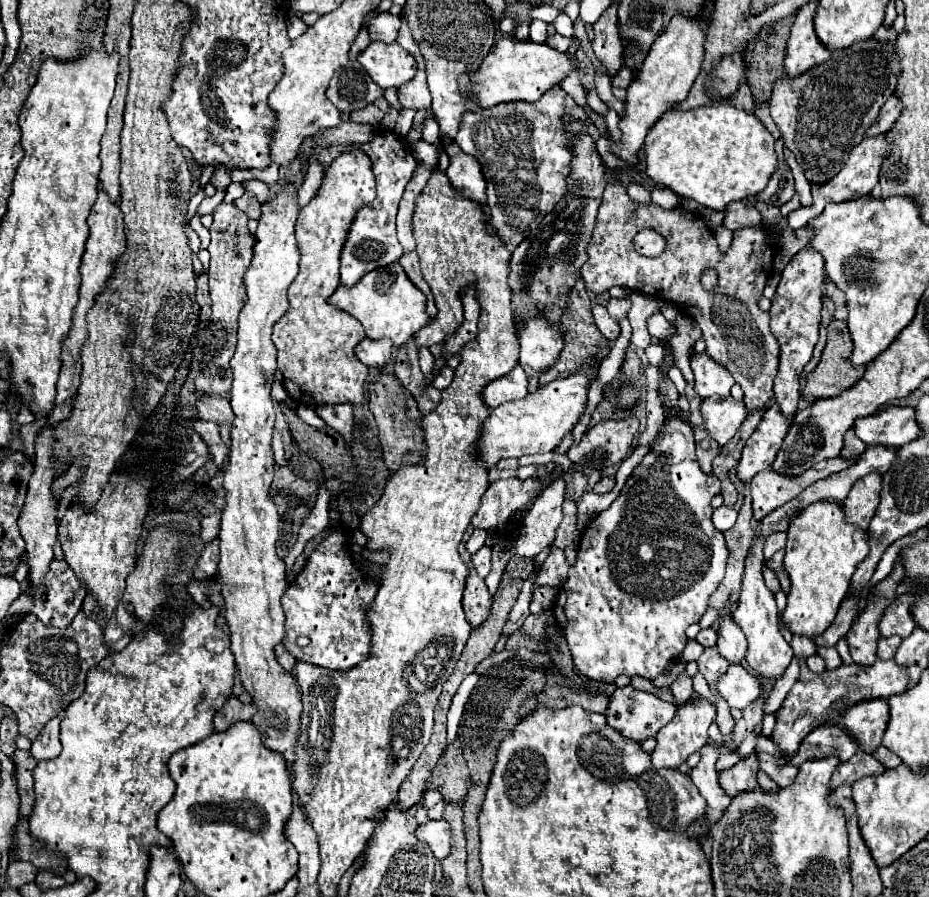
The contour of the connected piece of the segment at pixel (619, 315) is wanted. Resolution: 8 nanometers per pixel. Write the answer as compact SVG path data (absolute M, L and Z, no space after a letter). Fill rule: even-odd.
M610 299L608 305L606 305L608 313L612 319L616 321L622 321L624 317L628 317L628 311L630 311L630 301L628 299Z

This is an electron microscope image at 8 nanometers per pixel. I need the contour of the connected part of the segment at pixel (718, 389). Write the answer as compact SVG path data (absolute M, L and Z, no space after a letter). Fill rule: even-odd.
M692 353L690 367L694 371L694 389L702 399L706 397L726 399L730 395L730 389L736 381L726 371L726 367L718 365L712 357L708 357L706 353Z

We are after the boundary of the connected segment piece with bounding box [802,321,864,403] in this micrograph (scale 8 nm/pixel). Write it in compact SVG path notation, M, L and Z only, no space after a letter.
M832 321L828 325L828 343L824 347L824 353L820 357L820 363L816 365L816 369L806 377L806 383L802 387L802 399L804 401L818 401L818 399L826 399L826 397L834 397L840 395L842 391L850 389L852 385L858 383L858 379L862 379L864 375L864 367L854 367L850 363L850 353L852 353L852 339L848 333L848 325L846 321Z

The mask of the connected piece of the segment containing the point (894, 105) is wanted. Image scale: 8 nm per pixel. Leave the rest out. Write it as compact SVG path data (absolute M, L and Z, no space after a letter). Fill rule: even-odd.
M890 97L890 99L884 103L884 107L882 107L882 111L880 111L880 115L878 115L878 123L874 123L874 127L870 127L870 131L866 133L866 137L878 137L878 135L882 135L884 131L888 131L888 127L890 127L898 117L900 117L900 103L898 103L896 97Z

